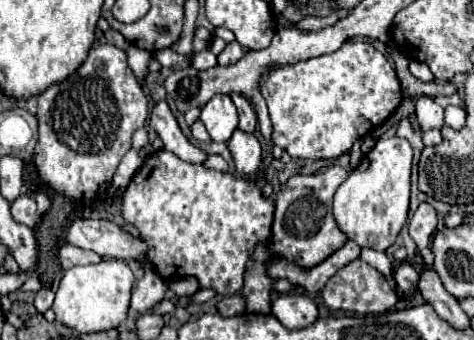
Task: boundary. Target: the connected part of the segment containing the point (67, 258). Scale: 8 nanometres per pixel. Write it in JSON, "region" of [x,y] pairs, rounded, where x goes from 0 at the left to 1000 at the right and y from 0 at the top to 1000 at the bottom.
{"region":[[[127,721],[127,779],[131,791],[152,791],[156,779],[186,779],[186,774],[207,774],[215,756],[194,744],[194,738],[177,738],[165,732],[156,721]]]}

